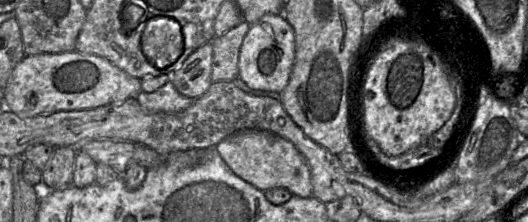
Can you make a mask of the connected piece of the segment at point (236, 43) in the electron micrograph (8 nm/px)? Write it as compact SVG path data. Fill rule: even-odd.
M242 21L221 36L212 40L212 82L232 82L238 77L239 52L250 25Z

